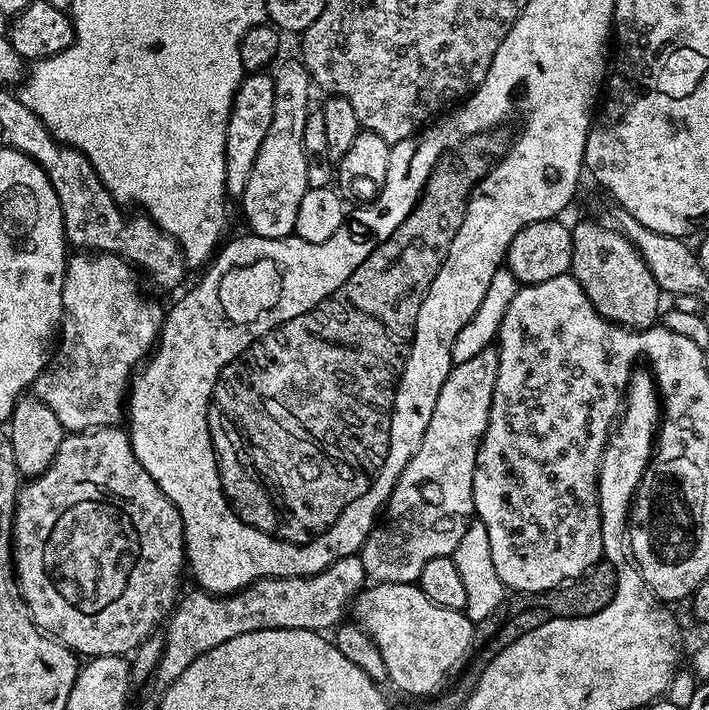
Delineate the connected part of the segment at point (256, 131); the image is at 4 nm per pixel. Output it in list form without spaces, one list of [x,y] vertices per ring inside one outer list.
[[[267,71],[247,73],[240,81],[236,91],[226,126],[226,182],[224,190],[229,197],[243,197],[246,182],[250,182],[250,170],[254,170],[254,158],[258,158],[258,149],[262,146],[262,138],[266,138],[273,118],[273,77]]]

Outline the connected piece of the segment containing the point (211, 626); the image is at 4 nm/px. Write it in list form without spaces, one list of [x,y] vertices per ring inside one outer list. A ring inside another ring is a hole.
[[[357,554],[338,558],[338,562],[313,576],[265,576],[263,580],[255,580],[226,596],[203,590],[195,590],[189,596],[181,595],[162,632],[164,649],[156,667],[154,684],[160,690],[170,687],[182,670],[190,666],[190,662],[214,650],[214,646],[222,646],[222,642],[238,638],[238,634],[250,634],[254,630],[310,630],[323,633],[335,629],[347,617],[344,616],[347,612],[349,615],[365,584],[362,558]]]

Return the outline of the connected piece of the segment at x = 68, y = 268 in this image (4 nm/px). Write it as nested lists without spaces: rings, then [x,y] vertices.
[[[88,252],[87,254],[72,254],[67,257],[64,266],[64,285],[62,294],[64,295],[64,319],[58,333],[58,343],[54,348],[54,355],[49,360],[48,365],[38,374],[38,378],[32,383],[31,395],[37,396],[50,410],[54,410],[54,415],[58,417],[58,422],[62,422],[65,433],[90,432],[94,428],[106,428],[116,426],[121,423],[126,412],[126,397],[130,387],[130,381],[134,375],[134,369],[143,364],[146,357],[155,349],[160,331],[164,329],[164,318],[166,315],[165,305],[160,305],[158,301],[151,300],[148,296],[140,293],[140,280],[137,269],[120,256],[115,256],[113,252]]]

